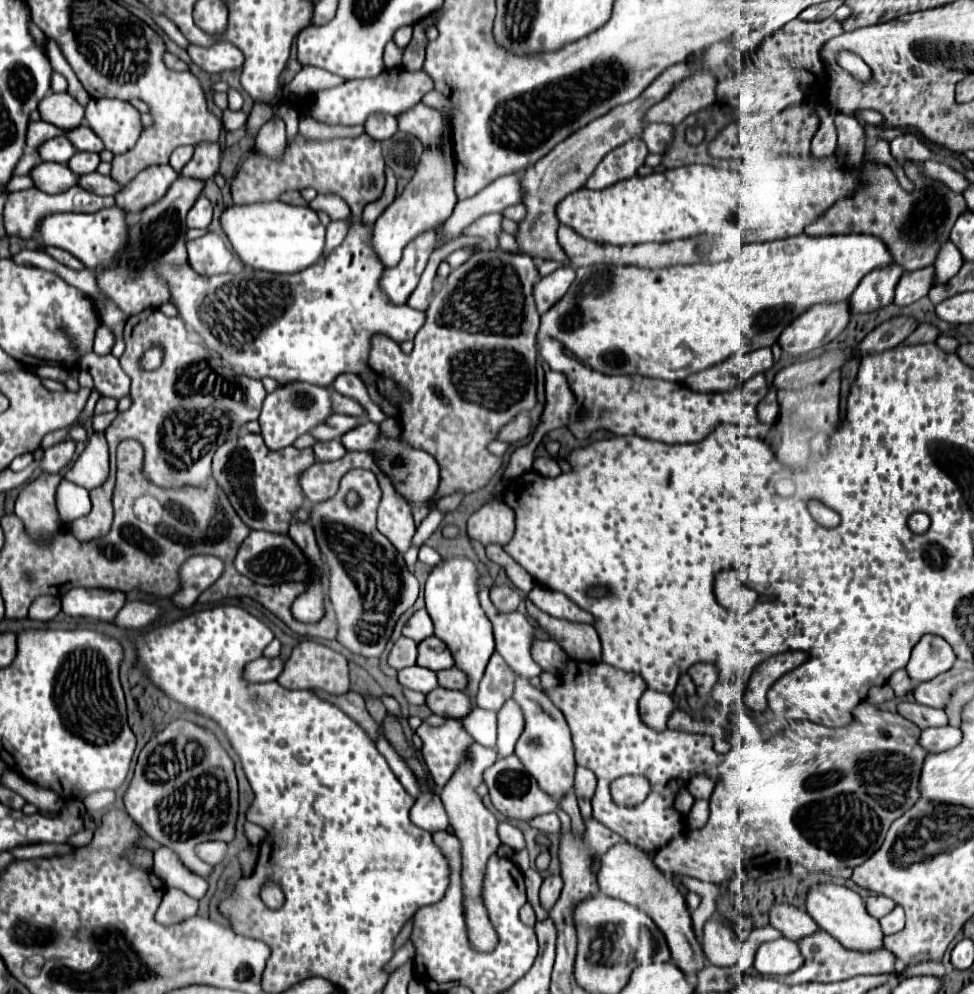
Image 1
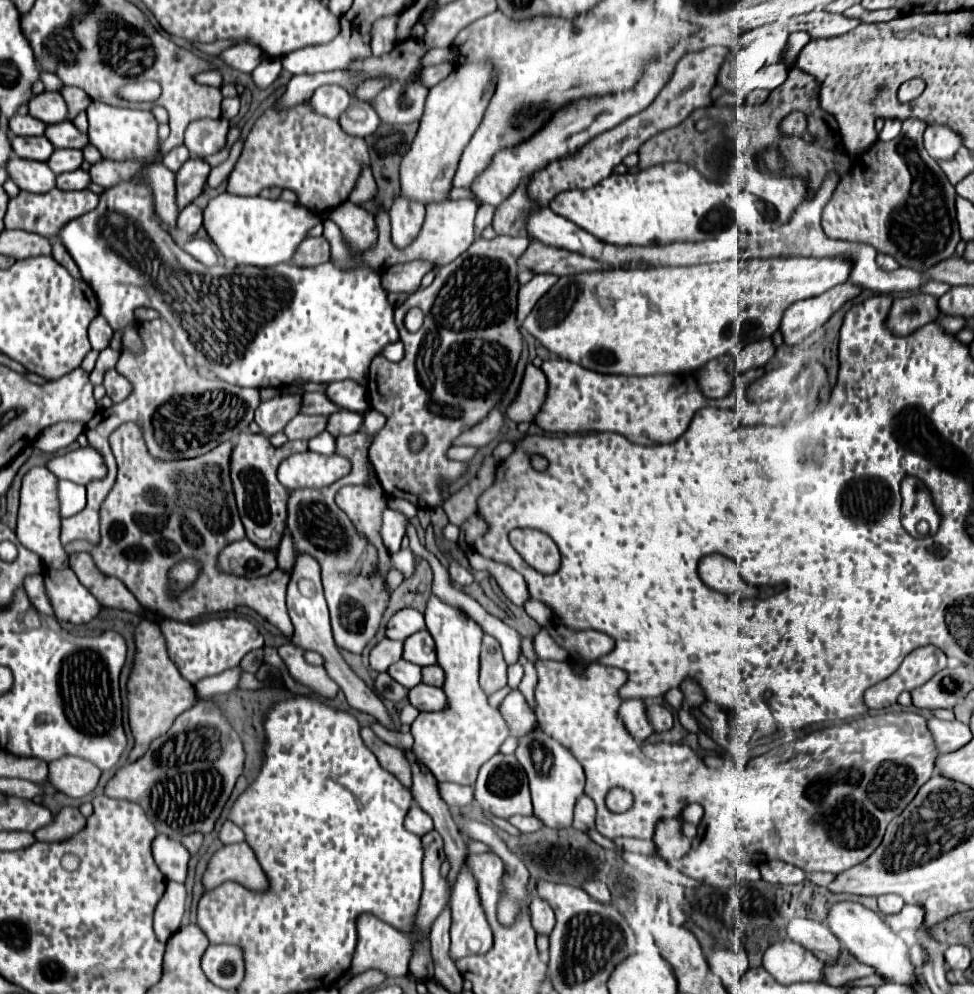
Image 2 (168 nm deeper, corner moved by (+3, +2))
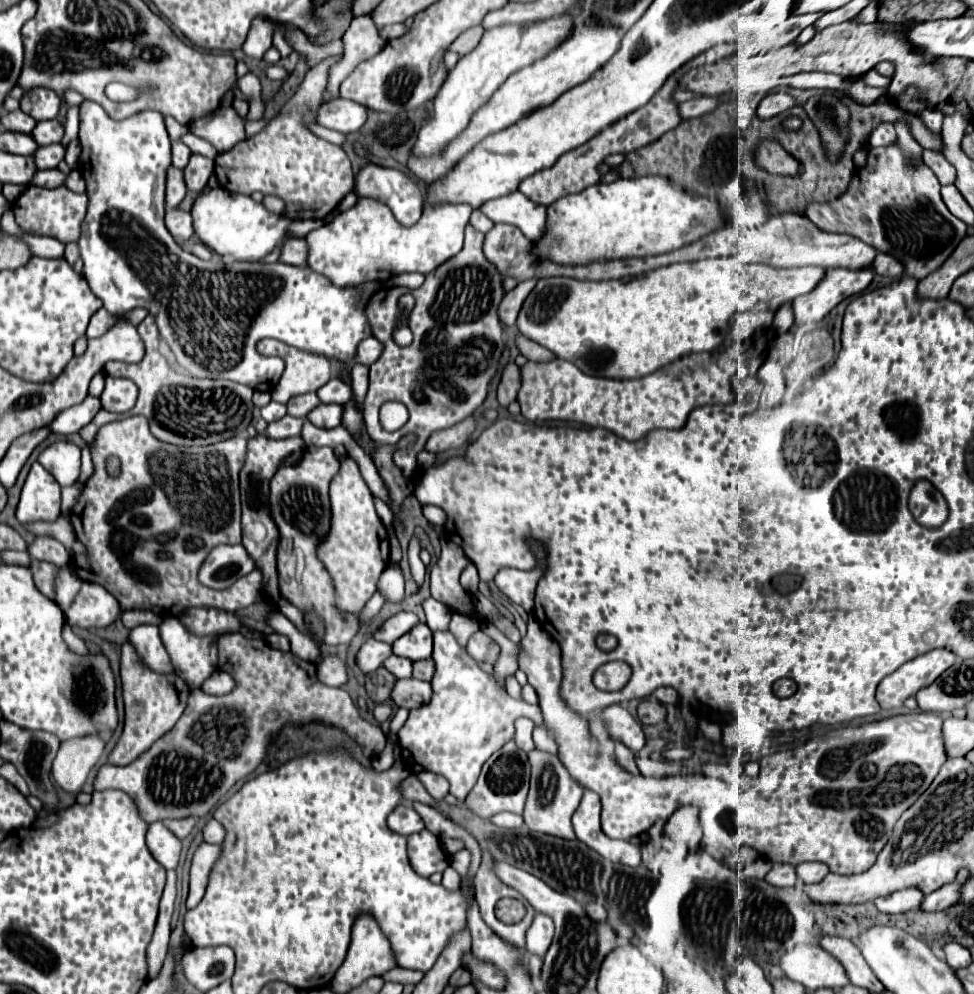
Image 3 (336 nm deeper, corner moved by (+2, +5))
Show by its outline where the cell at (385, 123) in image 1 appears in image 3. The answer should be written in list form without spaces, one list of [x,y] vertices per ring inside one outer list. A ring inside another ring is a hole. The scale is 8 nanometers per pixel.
[[[330,99],[316,111],[316,123],[340,133],[358,131],[366,121],[366,107],[348,99]]]

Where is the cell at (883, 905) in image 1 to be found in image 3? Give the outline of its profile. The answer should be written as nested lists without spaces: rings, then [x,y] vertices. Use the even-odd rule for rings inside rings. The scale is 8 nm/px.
[[[908,887],[908,889],[896,891],[888,897],[878,897],[874,903],[876,903],[878,911],[882,911],[882,913],[906,913],[906,911],[918,909],[922,899],[924,899],[924,895],[918,887]]]

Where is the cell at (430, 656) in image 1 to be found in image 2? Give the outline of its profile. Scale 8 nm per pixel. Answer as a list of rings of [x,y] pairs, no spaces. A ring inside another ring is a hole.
[[[421,630],[415,636],[409,636],[405,640],[403,658],[417,666],[433,666],[437,662],[437,654],[431,634],[427,630]]]

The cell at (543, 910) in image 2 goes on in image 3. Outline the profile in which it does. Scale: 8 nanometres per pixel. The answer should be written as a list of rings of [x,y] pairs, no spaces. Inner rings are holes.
[[[538,915],[534,917],[528,933],[526,933],[526,949],[528,953],[534,953],[538,957],[544,957],[544,953],[548,951],[550,943],[554,937],[554,925],[552,919],[548,915]]]

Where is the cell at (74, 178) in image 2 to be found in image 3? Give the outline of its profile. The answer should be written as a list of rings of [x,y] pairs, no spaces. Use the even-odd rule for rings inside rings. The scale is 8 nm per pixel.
[[[48,169],[48,171],[36,171],[36,175],[32,177],[30,185],[40,185],[40,187],[48,187],[48,189],[54,189],[54,187],[60,187],[64,183],[66,175],[60,173],[58,169]]]

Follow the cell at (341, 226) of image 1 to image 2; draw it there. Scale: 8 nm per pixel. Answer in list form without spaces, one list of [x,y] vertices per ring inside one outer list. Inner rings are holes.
[[[319,236],[319,238],[307,238],[301,246],[299,252],[295,254],[295,262],[297,266],[319,266],[323,262],[331,260],[331,246],[329,242]]]

